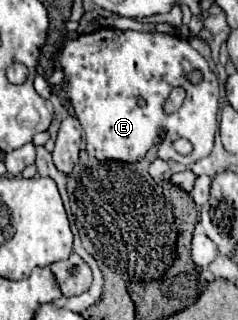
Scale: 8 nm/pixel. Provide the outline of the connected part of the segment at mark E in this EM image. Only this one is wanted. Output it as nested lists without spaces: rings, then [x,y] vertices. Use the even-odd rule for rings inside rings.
[[[98,28],[90,34],[82,34],[76,40],[70,40],[60,56],[64,68],[62,90],[70,104],[76,110],[76,118],[84,128],[86,152],[98,160],[122,160],[138,162],[146,152],[158,144],[158,156],[162,160],[176,160],[182,164],[192,164],[206,158],[212,152],[214,134],[216,134],[216,116],[218,116],[218,80],[210,70],[204,56],[200,56],[188,40],[180,36],[152,34],[152,32],[134,32],[134,30],[116,30],[116,28]],[[172,88],[184,88],[186,98],[178,112],[164,114],[162,104],[168,98]],[[176,138],[186,138],[192,144],[192,152],[182,156],[172,150]]]

